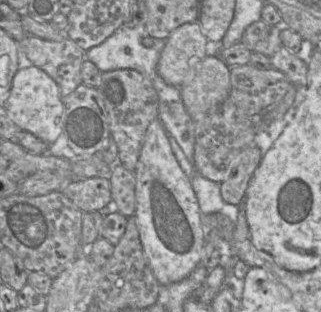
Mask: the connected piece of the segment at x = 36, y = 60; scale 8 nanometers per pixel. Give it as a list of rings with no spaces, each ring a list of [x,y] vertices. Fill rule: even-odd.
[[[27,35],[18,42],[18,47],[33,65],[45,71],[57,83],[62,97],[82,84],[81,66],[86,59],[85,51],[69,38],[49,41]]]

